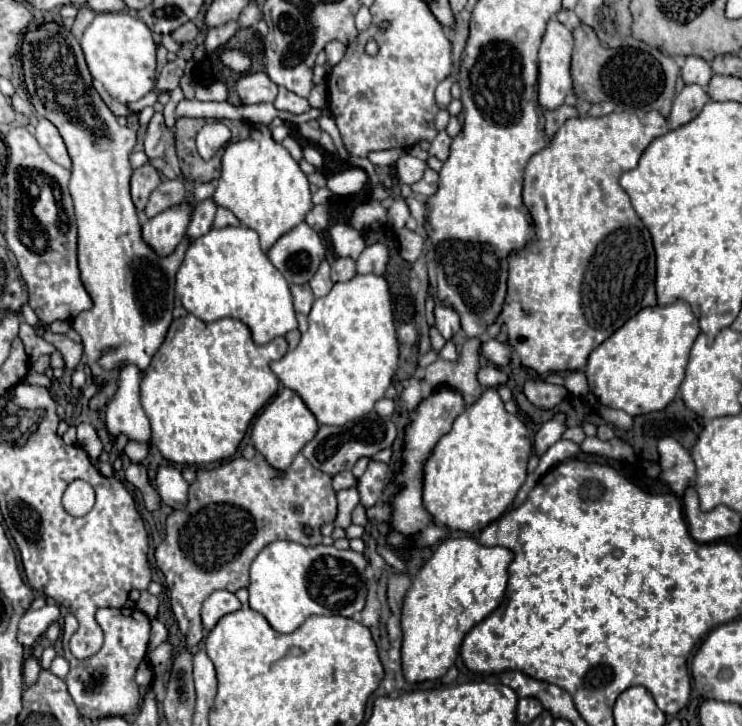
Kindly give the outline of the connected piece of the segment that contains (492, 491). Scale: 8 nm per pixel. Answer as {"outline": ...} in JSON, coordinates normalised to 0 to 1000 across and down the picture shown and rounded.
{"outline":[[[656,534],[648,548],[619,570],[611,590],[594,601],[586,612],[584,625],[570,639],[570,697],[586,719],[605,730],[619,730],[629,736],[648,733],[656,722],[681,708],[710,658],[710,634],[716,625],[716,601],[710,587],[678,562],[678,554],[667,534]]]}

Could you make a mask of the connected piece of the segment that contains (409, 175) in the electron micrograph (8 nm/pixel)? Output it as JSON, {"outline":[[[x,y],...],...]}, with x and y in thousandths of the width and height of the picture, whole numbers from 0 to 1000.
{"outline":[[[543,209],[535,220],[535,245],[540,253],[559,253],[567,248],[570,237],[573,237],[575,226],[559,215],[554,215],[551,209]]]}

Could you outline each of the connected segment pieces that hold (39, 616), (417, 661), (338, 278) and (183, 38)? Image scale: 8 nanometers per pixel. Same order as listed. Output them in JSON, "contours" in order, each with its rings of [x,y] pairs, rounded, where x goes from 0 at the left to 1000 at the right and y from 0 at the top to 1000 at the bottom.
{"contours":[[[[63,832],[55,840],[36,840],[26,857],[26,884],[31,890],[44,890],[44,884],[63,871],[63,865],[80,854],[82,842],[77,832]]],[[[602,741],[578,769],[578,774],[554,796],[554,807],[546,818],[543,840],[540,840],[540,868],[543,868],[543,890],[540,890],[540,912],[543,928],[551,942],[592,937],[611,915],[619,901],[621,884],[627,873],[656,851],[678,826],[683,807],[683,782],[691,763],[675,752],[648,752],[640,741]]],[[[454,355],[454,361],[446,366],[446,386],[449,388],[465,388],[478,380],[478,358],[473,355]]],[[[252,30],[252,33],[241,36],[239,41],[233,41],[233,44],[230,44],[230,52],[233,52],[236,58],[241,58],[241,61],[252,61],[252,58],[260,58],[265,47],[268,47],[268,39],[265,39],[260,30]]]]}

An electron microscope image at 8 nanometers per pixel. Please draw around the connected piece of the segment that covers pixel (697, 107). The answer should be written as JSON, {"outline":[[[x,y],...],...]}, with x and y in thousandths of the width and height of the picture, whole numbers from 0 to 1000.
{"outline":[[[939,116],[923,118],[918,129],[912,129],[907,138],[907,152],[902,157],[902,176],[915,176],[931,168],[953,140],[956,140],[956,132],[945,118]]]}

